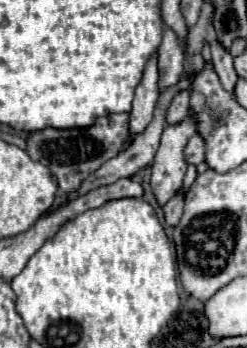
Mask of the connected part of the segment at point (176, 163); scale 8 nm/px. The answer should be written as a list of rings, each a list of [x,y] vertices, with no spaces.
[[[185,117],[181,125],[173,125],[173,129],[165,129],[161,135],[161,147],[151,165],[151,189],[157,199],[157,205],[165,205],[183,185],[183,177],[187,171],[183,147],[189,137],[193,137],[193,121]]]

